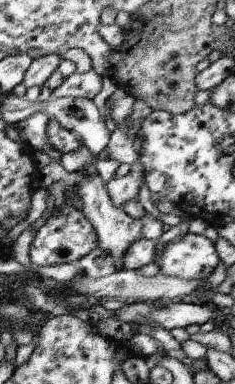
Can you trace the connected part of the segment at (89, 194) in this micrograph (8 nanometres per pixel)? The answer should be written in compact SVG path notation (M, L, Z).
M88 164L80 170L86 169L85 178L75 184L78 190L79 198L82 202L82 213L89 223L92 224L95 234L97 235L97 244L111 257L115 271L123 270L121 268L122 258L126 249L131 243L141 239L155 240L159 238L161 231L161 222L152 218L149 213L145 213L138 219L131 218L123 212L123 209L113 206L108 197L108 192L104 187L104 183L99 179L93 164Z

